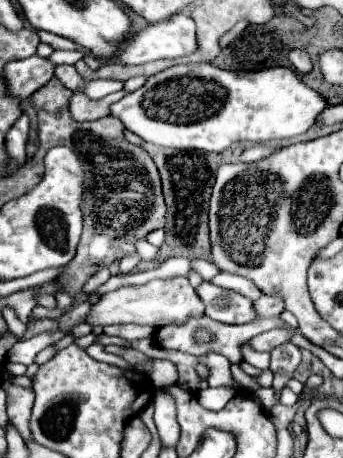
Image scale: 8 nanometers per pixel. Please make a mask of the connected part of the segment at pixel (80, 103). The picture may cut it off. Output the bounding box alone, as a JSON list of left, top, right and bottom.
[70,91,126,121]

